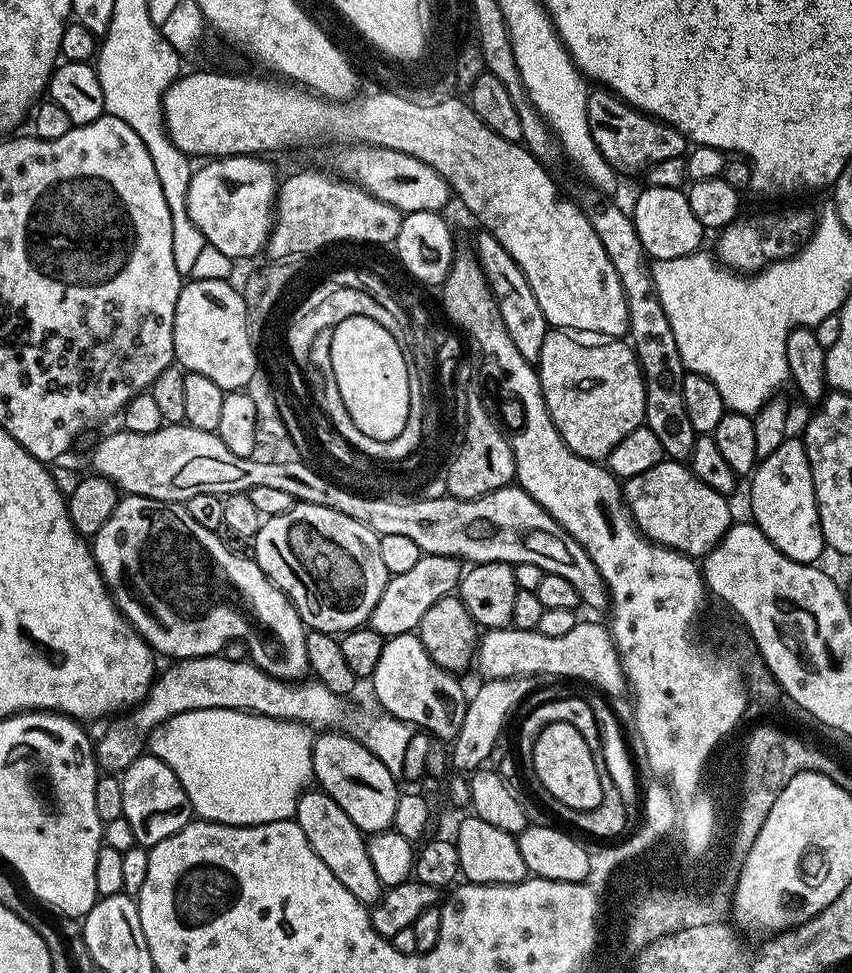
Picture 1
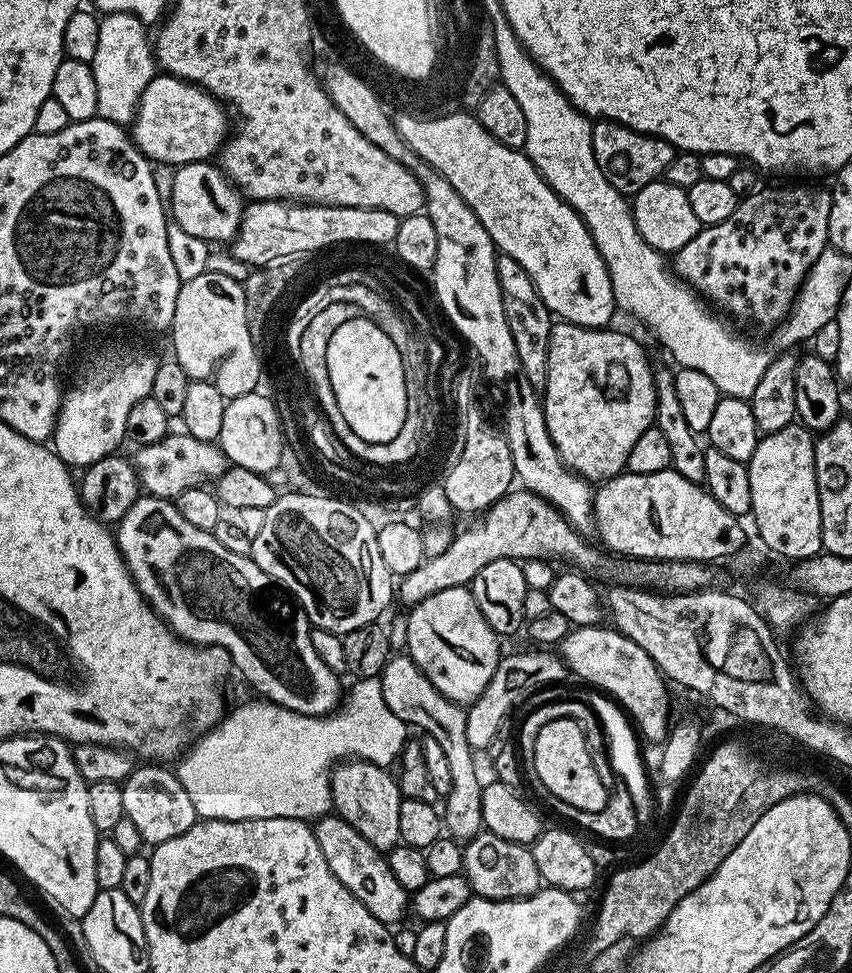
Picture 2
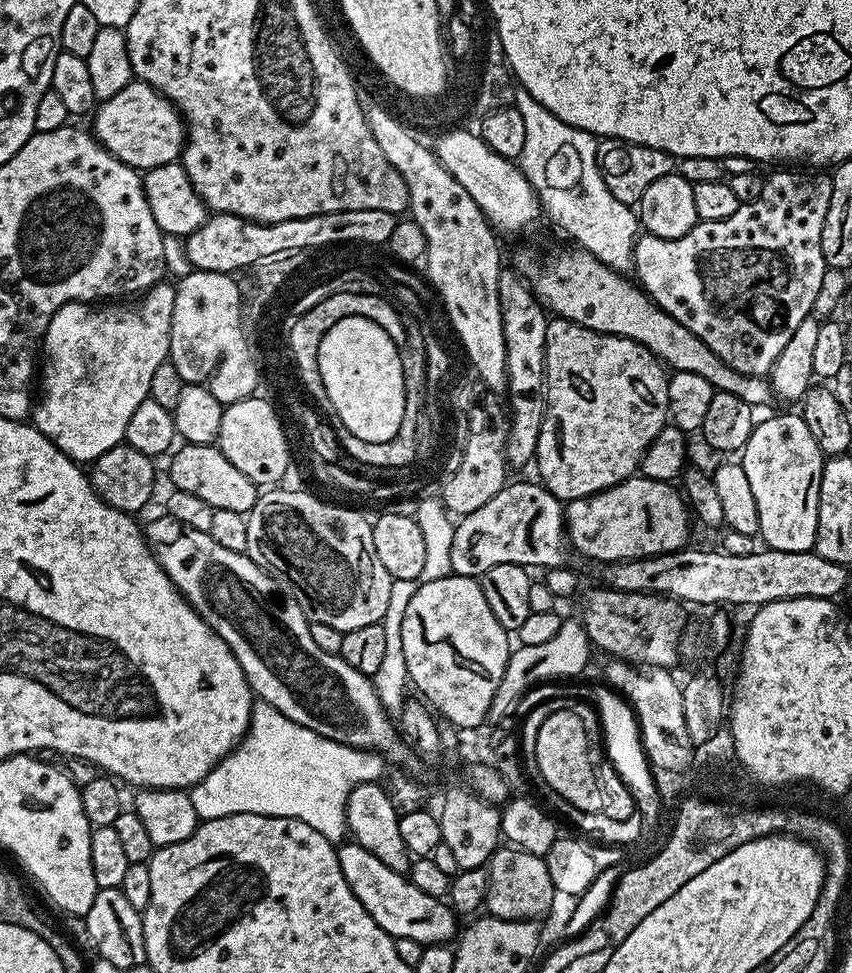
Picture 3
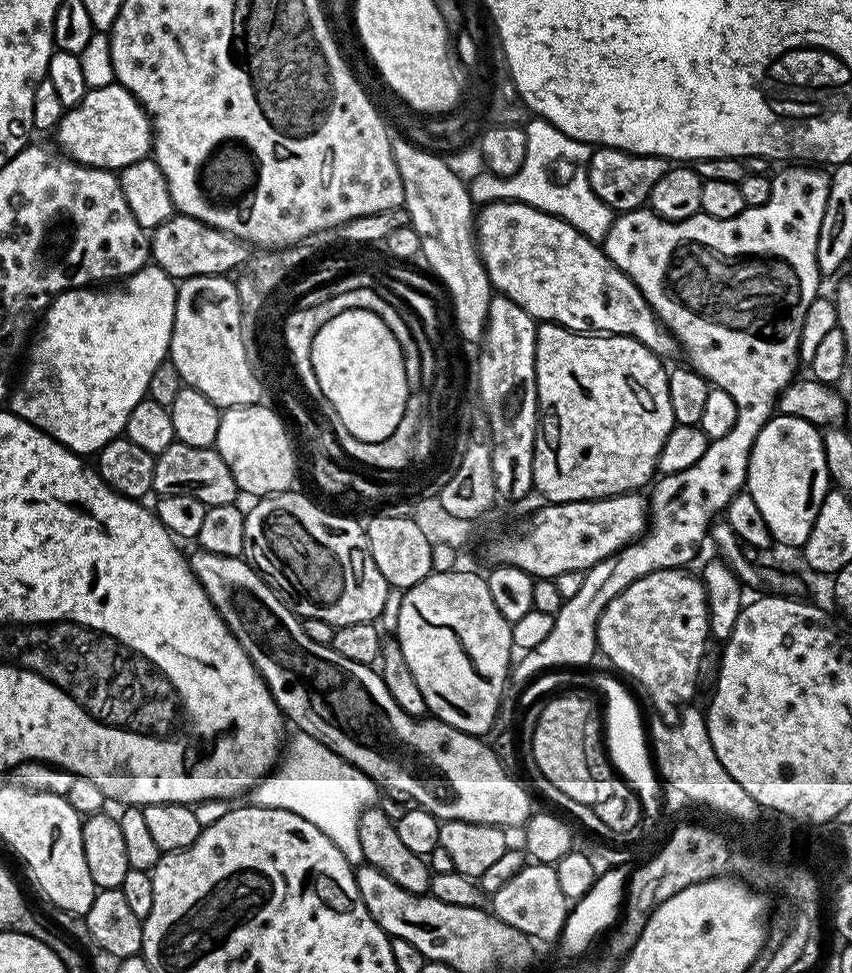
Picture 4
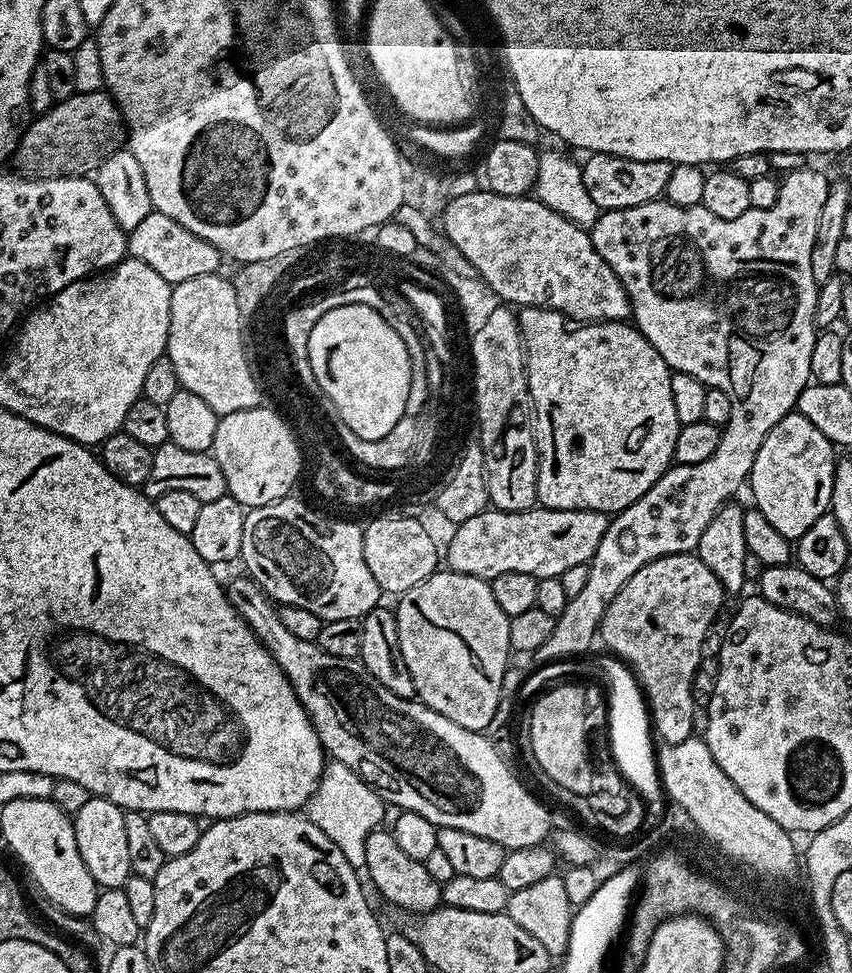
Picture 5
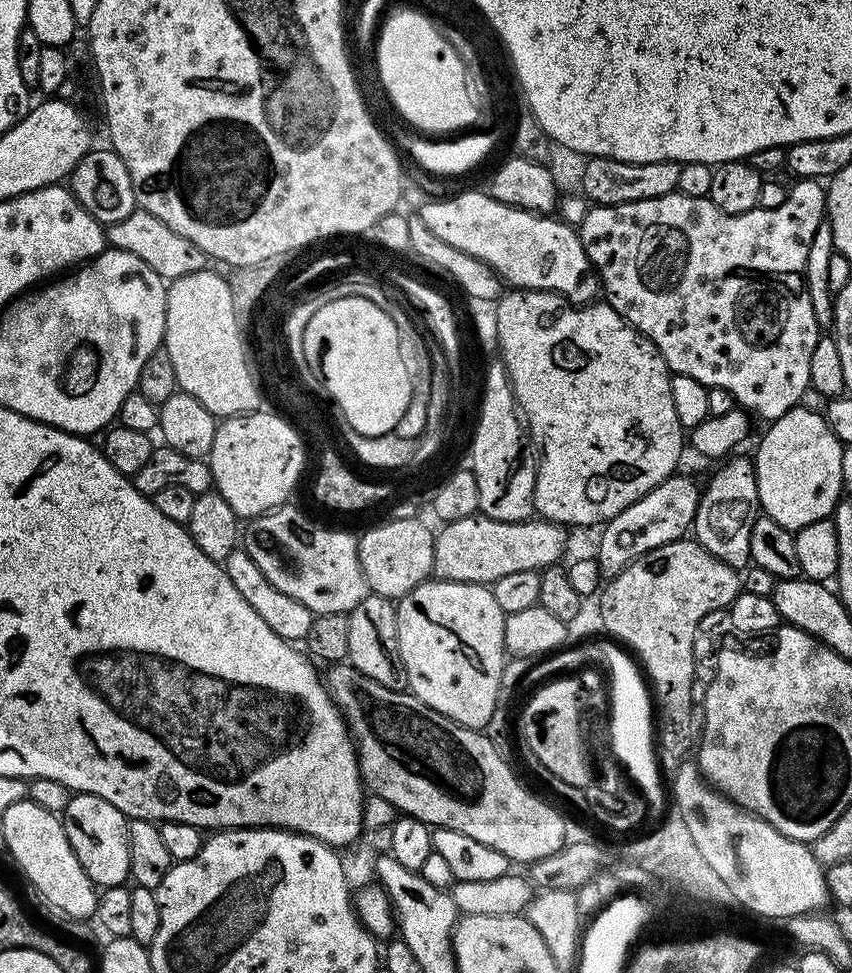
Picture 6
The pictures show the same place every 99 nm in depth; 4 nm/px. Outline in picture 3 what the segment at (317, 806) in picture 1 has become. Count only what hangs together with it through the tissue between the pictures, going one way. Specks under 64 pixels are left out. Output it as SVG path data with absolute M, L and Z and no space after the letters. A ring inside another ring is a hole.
M344 842L339 845L336 853L342 866L342 874L358 902L386 930L389 936L395 938L414 938L414 942L423 944L448 944L457 935L457 913L443 899L426 894L414 886L405 873L390 870L390 866L382 866L370 850L355 842Z

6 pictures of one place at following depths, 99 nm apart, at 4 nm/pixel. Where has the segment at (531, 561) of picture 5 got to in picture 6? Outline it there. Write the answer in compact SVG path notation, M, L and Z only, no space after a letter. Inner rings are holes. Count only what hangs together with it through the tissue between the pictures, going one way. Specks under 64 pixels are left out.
M479 514L467 516L461 520L453 520L445 523L435 533L434 562L432 571L437 580L453 580L454 582L466 582L467 584L483 584L490 586L498 578L506 574L514 574L514 570L534 570L540 572L543 569L559 565L564 556L564 547L568 544L568 536L563 527L552 524L543 518L525 520L523 524L518 522L502 522L494 518L486 518Z

